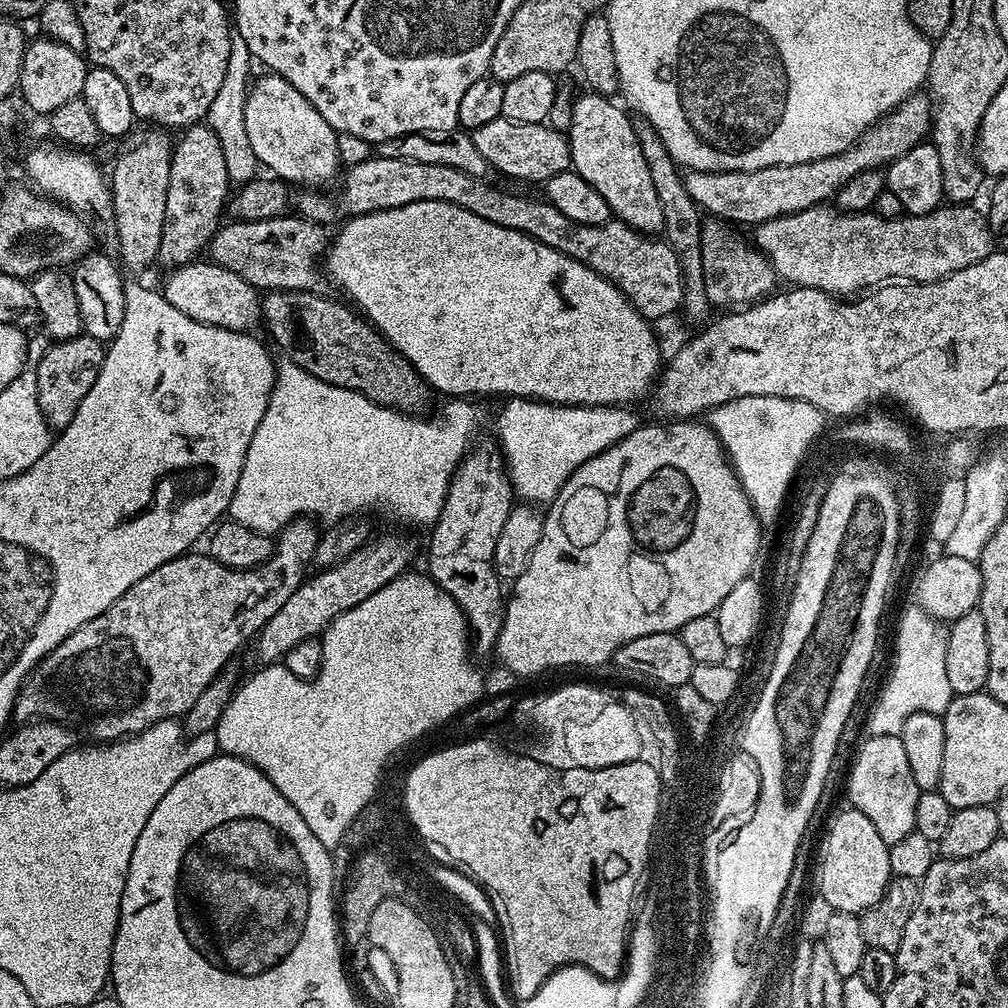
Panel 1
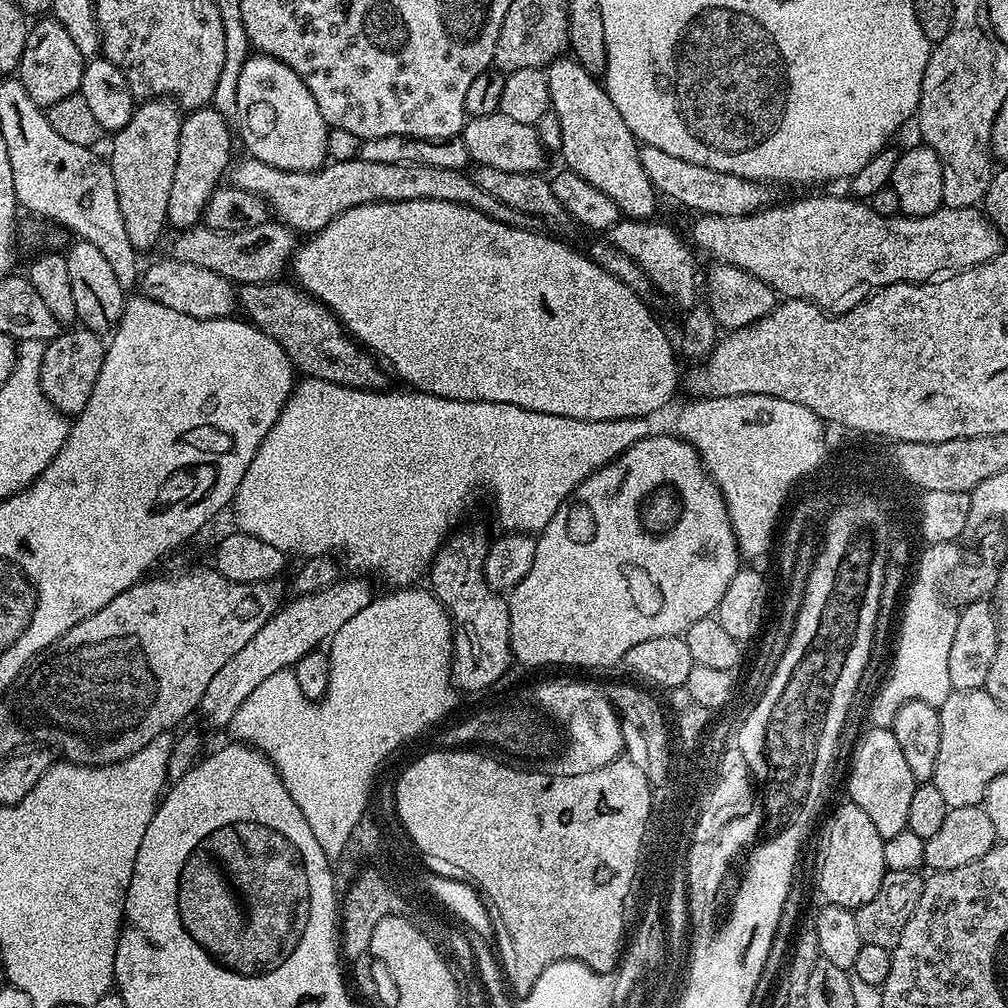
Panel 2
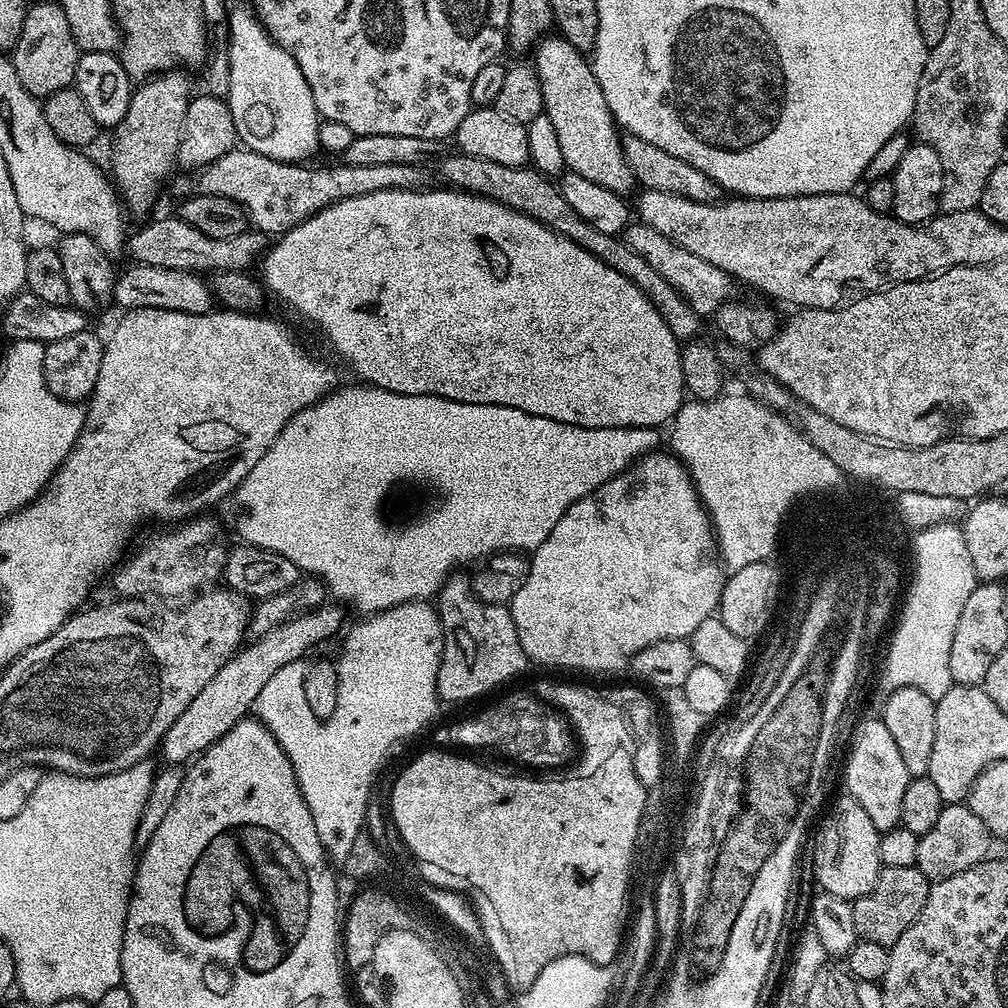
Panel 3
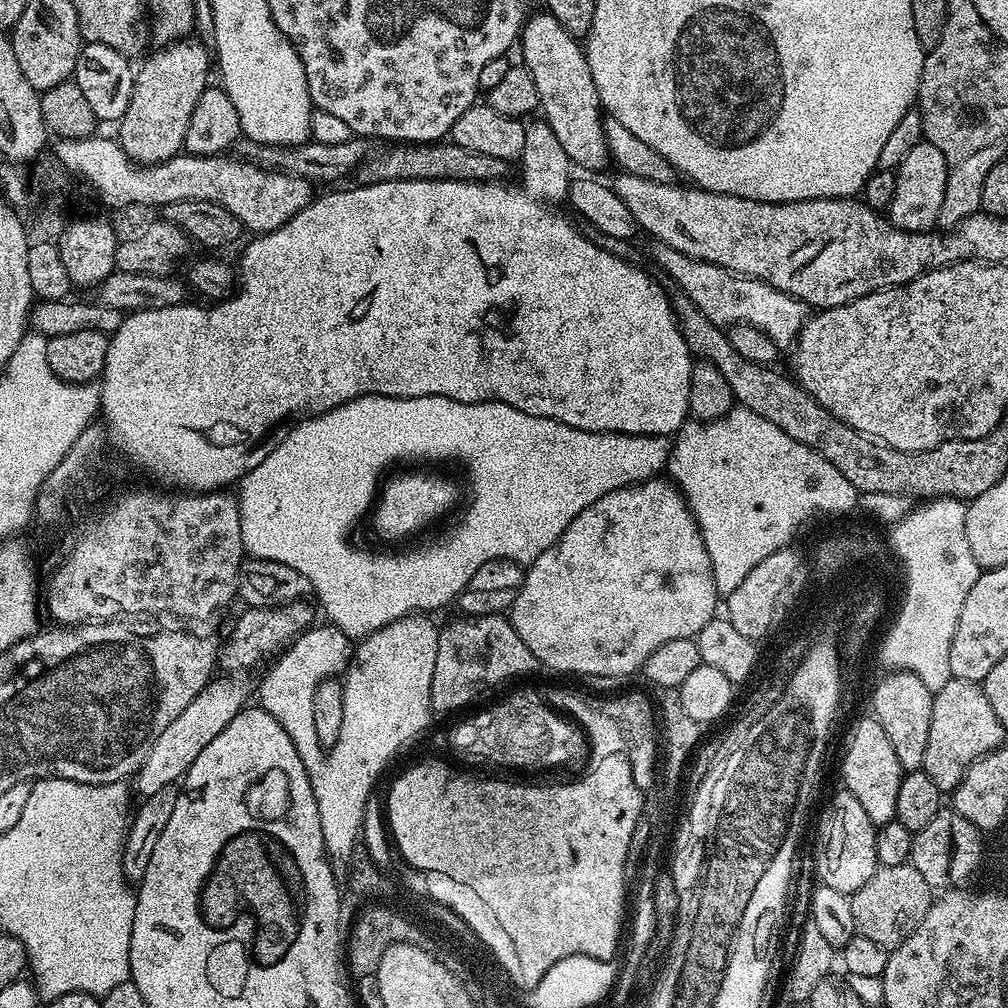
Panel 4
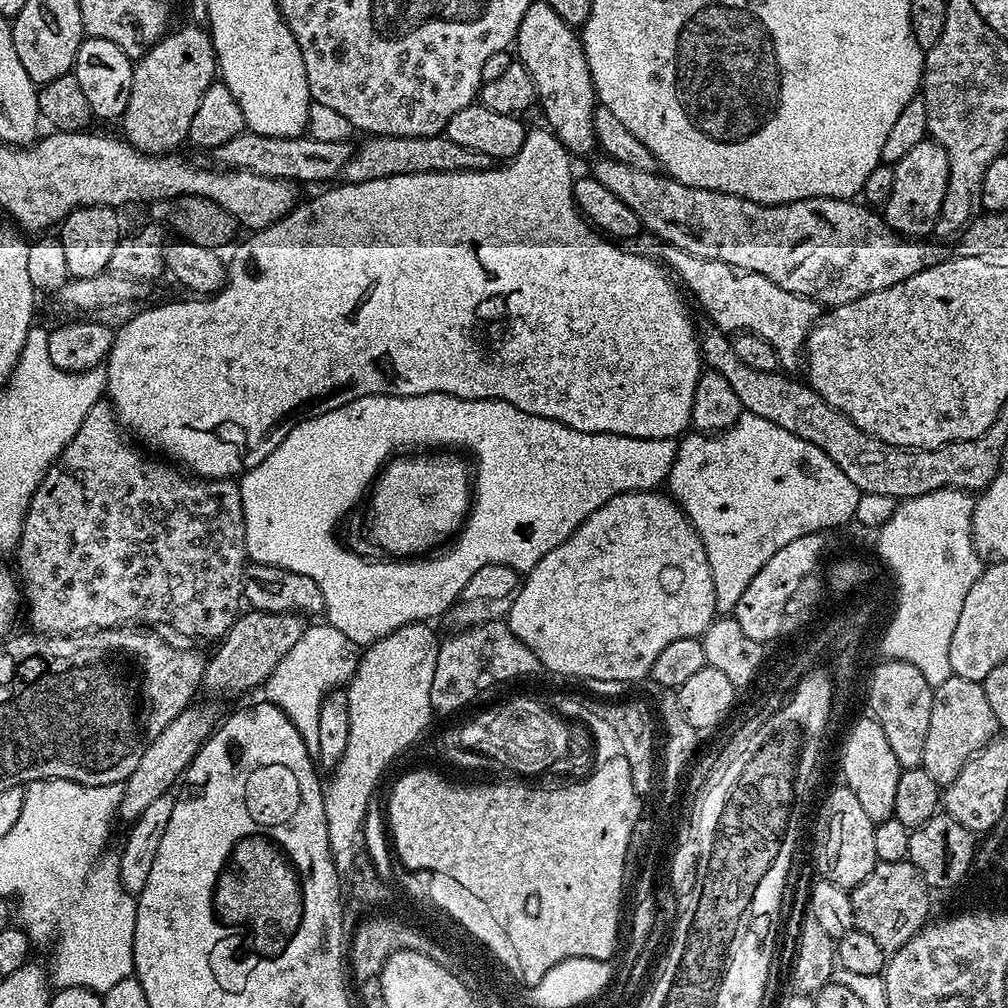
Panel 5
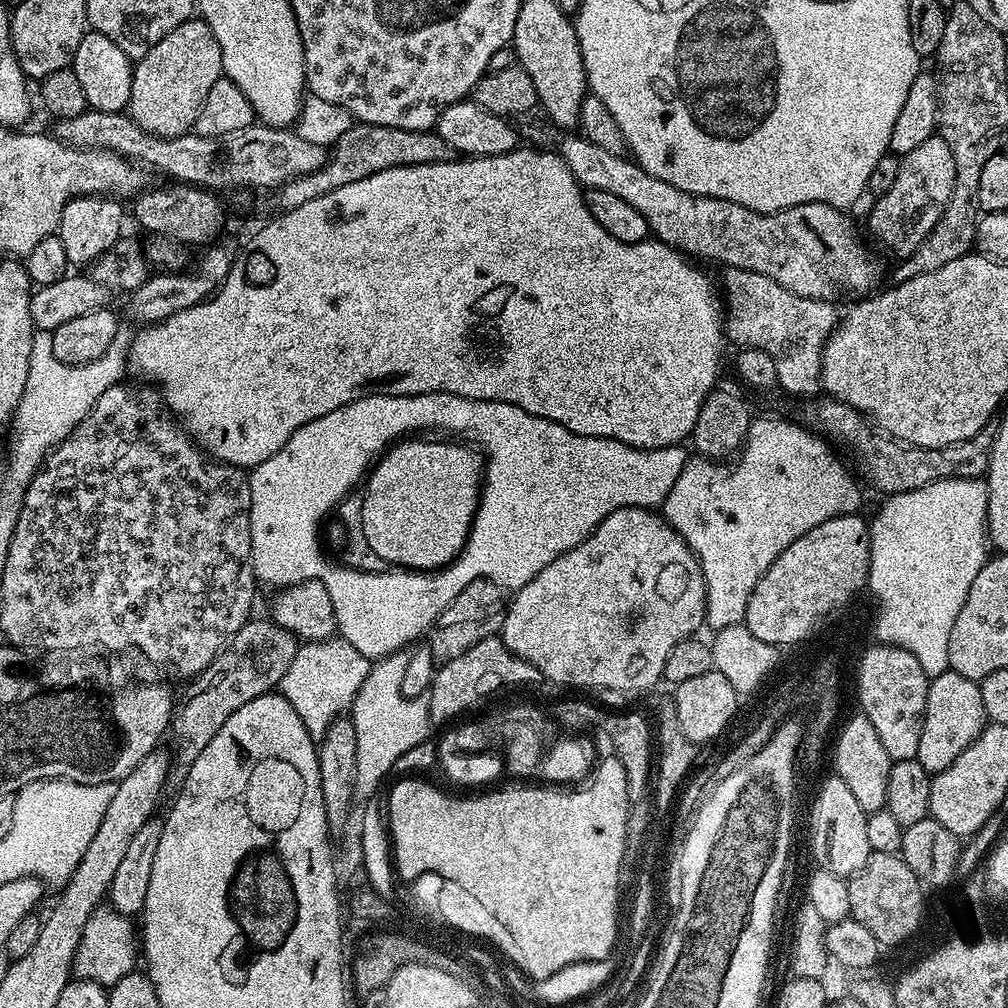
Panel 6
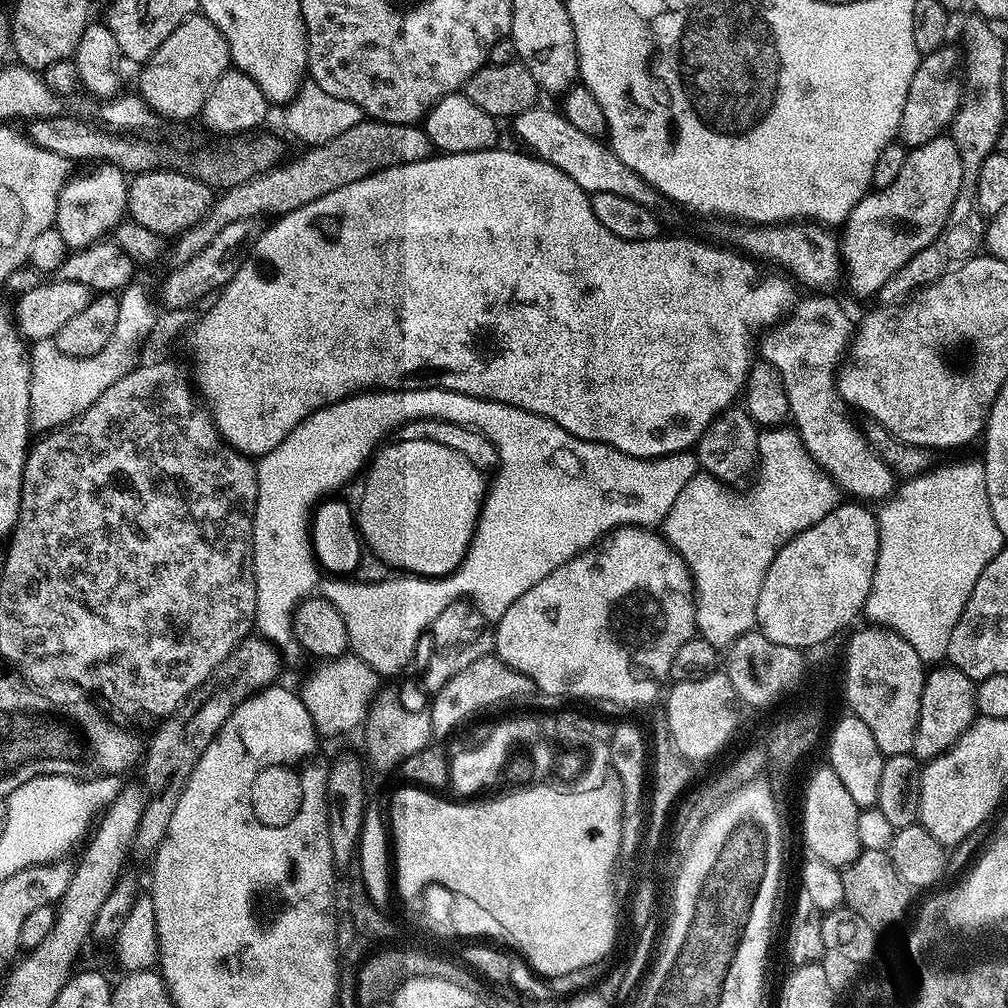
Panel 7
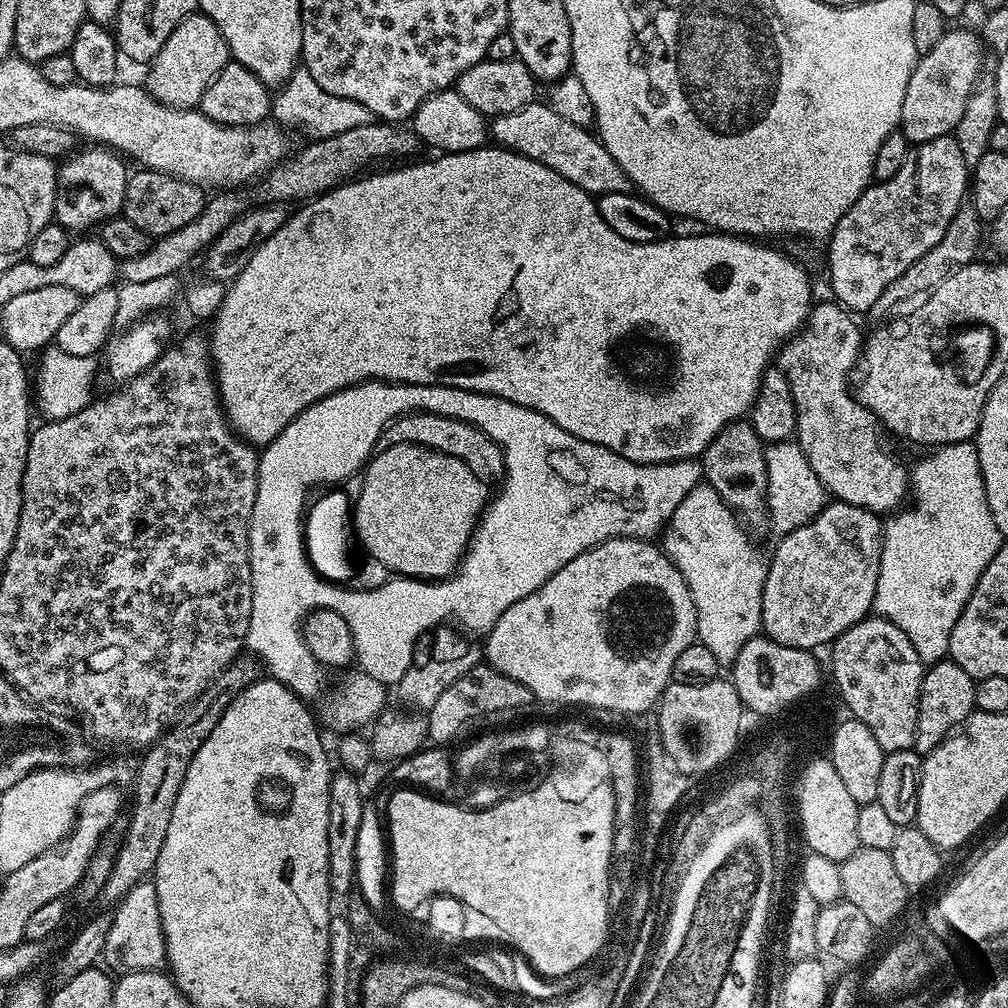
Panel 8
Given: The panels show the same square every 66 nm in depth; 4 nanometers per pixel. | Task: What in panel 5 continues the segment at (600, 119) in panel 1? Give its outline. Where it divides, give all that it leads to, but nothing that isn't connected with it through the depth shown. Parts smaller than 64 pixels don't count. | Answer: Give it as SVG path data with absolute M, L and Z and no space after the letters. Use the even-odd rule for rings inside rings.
M533 2L518 26L514 52L532 76L538 108L544 111L547 127L557 141L576 158L587 152L595 153L598 148L594 130L594 110L598 107L596 87L592 84L590 66L577 29L562 22L547 2Z

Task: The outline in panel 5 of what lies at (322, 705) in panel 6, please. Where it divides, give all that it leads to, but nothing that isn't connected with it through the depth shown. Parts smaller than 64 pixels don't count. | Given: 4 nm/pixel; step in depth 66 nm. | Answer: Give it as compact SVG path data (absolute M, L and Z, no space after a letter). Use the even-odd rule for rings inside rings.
M321 622L305 627L300 640L294 644L286 656L289 670L288 686L294 706L293 719L301 719L303 714L308 724L318 722L318 710L325 696L336 687L347 685L359 664L360 652L358 646L350 638L332 624Z

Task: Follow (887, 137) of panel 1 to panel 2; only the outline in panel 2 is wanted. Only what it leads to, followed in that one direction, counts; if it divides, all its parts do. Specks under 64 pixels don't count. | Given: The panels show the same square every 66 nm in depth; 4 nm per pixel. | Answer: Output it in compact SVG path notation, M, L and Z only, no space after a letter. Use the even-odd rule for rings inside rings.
M643 145L640 150L642 170L646 170L646 178L656 187L661 197L669 196L676 204L684 208L693 208L693 213L701 216L745 216L758 212L773 203L771 183L762 180L747 180L734 174L726 174L722 170L710 170L710 166L694 166L694 162L686 162L683 158L674 158L671 154L662 154L658 146Z

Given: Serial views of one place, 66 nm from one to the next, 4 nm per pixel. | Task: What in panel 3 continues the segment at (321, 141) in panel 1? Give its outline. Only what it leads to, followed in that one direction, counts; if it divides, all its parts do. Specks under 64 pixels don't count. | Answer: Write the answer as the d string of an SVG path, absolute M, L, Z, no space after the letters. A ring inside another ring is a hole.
M247 3L240 4L237 8L235 5L229 11L226 23L230 58L230 90L226 99L230 114L234 118L237 141L251 152L275 160L304 162L307 161L307 156L317 155L320 147L318 130L322 117L316 111L314 94L310 94L310 86L306 86L306 78L302 78L302 70L298 70L298 62L294 62L294 58L290 58L290 54L282 50L282 46L274 43Z

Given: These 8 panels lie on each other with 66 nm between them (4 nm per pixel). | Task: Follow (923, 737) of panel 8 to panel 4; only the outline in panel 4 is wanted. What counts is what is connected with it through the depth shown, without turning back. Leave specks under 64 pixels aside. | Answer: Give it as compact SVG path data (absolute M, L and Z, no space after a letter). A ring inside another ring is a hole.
M950 679L932 697L930 735L922 770L930 774L941 794L951 794L962 782L968 767L987 752L999 748L1005 740L1006 730L998 722L998 714L994 714L990 702L986 702L983 687L974 680Z

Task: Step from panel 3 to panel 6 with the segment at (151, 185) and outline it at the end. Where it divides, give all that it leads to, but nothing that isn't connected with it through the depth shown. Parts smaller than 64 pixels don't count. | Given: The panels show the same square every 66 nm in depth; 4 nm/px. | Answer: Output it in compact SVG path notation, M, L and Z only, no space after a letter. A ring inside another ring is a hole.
M203 18L182 22L158 46L154 46L132 69L130 102L127 115L144 132L155 136L185 136L196 127L196 119L202 110L210 86L224 75L222 46L214 38L214 30Z

